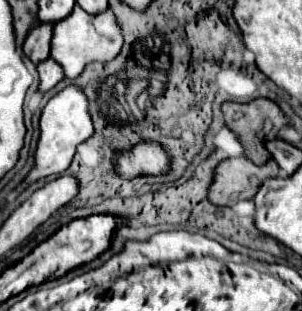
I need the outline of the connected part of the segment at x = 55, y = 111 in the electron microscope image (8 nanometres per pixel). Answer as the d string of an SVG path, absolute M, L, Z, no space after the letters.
M70 84L66 90L62 90L58 96L54 96L42 110L40 116L40 136L38 136L38 148L34 152L34 166L30 170L30 174L20 182L20 186L16 188L18 192L24 192L32 182L52 176L52 174L62 174L74 154L76 154L76 146L80 142L84 142L86 138L90 138L94 132L94 126L90 122L90 116L86 112L86 96L82 94L82 90L78 90L74 84Z

